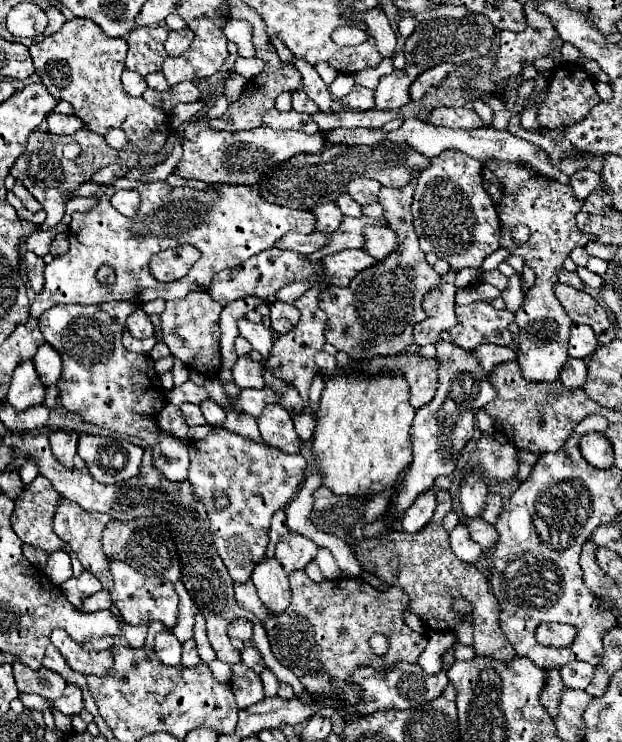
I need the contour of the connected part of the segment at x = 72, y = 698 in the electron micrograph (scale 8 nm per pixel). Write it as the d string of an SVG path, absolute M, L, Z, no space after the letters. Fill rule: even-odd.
M68 685L66 691L64 691L64 695L54 701L54 707L60 709L64 715L76 715L76 713L80 713L84 709L80 687Z

